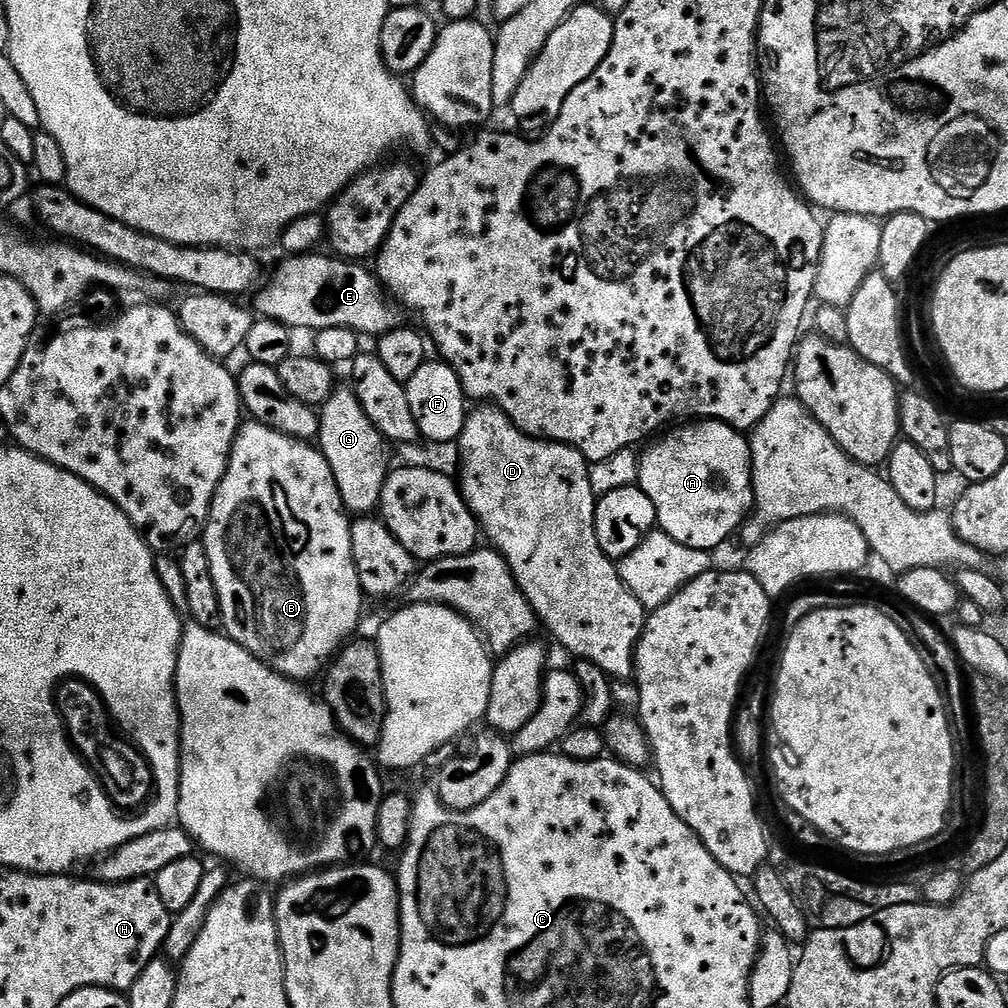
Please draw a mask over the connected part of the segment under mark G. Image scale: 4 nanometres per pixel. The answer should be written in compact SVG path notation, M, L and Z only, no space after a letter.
M340 386L319 409L320 435L318 447L334 470L334 482L340 491L345 509L352 514L368 514L380 503L382 486L390 471L386 441L366 418L366 410L358 402L351 387Z

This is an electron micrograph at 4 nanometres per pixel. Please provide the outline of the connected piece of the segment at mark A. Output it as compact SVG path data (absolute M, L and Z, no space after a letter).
M703 418L681 423L668 431L656 438L661 440L653 439L644 453L639 453L638 487L644 491L646 498L650 498L650 502L654 502L659 531L682 546L711 553L719 544L726 543L731 536L733 539L739 533L741 524L752 510L752 450L749 437L721 420Z

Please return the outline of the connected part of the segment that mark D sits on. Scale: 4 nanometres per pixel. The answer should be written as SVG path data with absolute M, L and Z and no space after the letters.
M476 406L469 411L464 425L462 426L458 441L460 447L460 476L458 475L458 487L460 495L463 496L468 509L476 515L476 523L479 531L488 535L487 543L502 554L502 558L507 562L510 570L526 602L534 610L537 621L545 628L562 647L568 652L573 652L576 660L594 662L603 672L607 672L609 677L615 680L633 679L636 671L636 643L640 640L640 635L644 629L646 611L642 602L638 600L625 586L620 577L619 567L608 557L598 546L598 534L596 533L596 502L597 492L591 488L589 461L577 448L572 448L568 444L553 444L551 440L542 440L535 436L526 436L517 428L516 423L510 419L505 412L501 412L495 406Z

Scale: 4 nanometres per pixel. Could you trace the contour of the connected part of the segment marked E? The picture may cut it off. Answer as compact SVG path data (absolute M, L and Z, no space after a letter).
M305 254L284 258L273 270L272 277L269 280L267 277L255 293L255 315L285 324L289 330L309 328L309 333L312 334L327 328L348 328L365 337L379 338L384 333L401 327L402 309L380 287L375 271L368 269L367 272L363 268L365 265L360 262L337 258L332 254L320 255Z

